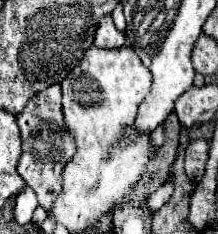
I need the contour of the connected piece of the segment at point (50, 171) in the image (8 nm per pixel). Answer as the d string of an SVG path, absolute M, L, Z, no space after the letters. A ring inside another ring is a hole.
M52 84L50 88L38 92L38 96L34 96L34 100L30 100L30 104L26 104L26 108L16 116L16 120L22 134L22 156L18 162L18 172L36 192L40 206L48 210L54 202L54 196L62 188L62 168L74 154L74 140L64 124L62 114L62 86Z

